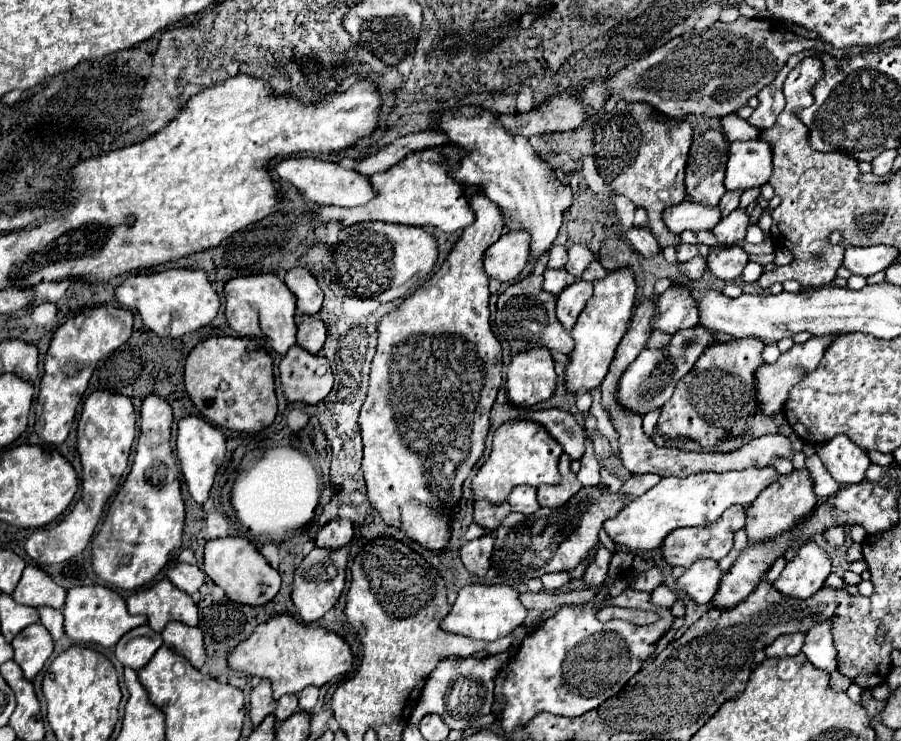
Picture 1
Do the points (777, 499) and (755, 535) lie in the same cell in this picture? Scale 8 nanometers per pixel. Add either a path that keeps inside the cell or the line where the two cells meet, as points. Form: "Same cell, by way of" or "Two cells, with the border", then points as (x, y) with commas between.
Same cell, by way of (766, 516)

